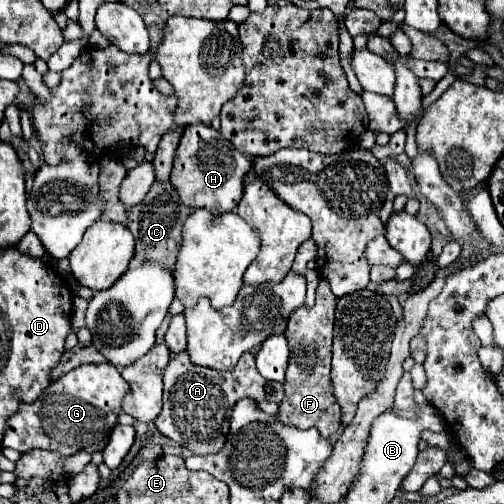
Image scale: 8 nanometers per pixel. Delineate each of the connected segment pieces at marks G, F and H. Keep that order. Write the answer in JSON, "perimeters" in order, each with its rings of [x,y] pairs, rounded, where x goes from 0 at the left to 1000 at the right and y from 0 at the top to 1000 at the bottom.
{"perimeters":[[[[165,722],[157,730],[145,730],[141,738],[105,754],[101,766],[93,766],[93,774],[85,774],[85,782],[65,802],[38,806],[38,817],[30,817],[14,833],[14,853],[6,857],[2,881],[34,897],[85,889],[85,893],[121,897],[125,905],[141,905],[161,889],[169,889],[177,901],[204,893],[212,885],[224,845],[232,841],[232,821],[240,813],[240,798],[252,778],[256,778],[252,758],[240,750],[236,734],[224,722]]],[[[633,560],[629,595],[617,611],[597,607],[577,623],[565,651],[565,671],[577,690],[577,710],[569,726],[569,746],[562,758],[565,790],[554,802],[554,821],[546,825],[565,845],[585,849],[629,849],[645,869],[665,861],[677,845],[677,810],[661,786],[661,766],[653,758],[657,730],[657,675],[661,675],[661,623],[665,623],[669,591],[657,583],[649,560]]],[[[407,246],[367,250],[355,290],[343,313],[339,365],[355,381],[355,397],[367,409],[411,413],[423,425],[466,417],[482,389],[482,349],[494,341],[498,321],[458,290],[431,258]]]]}

